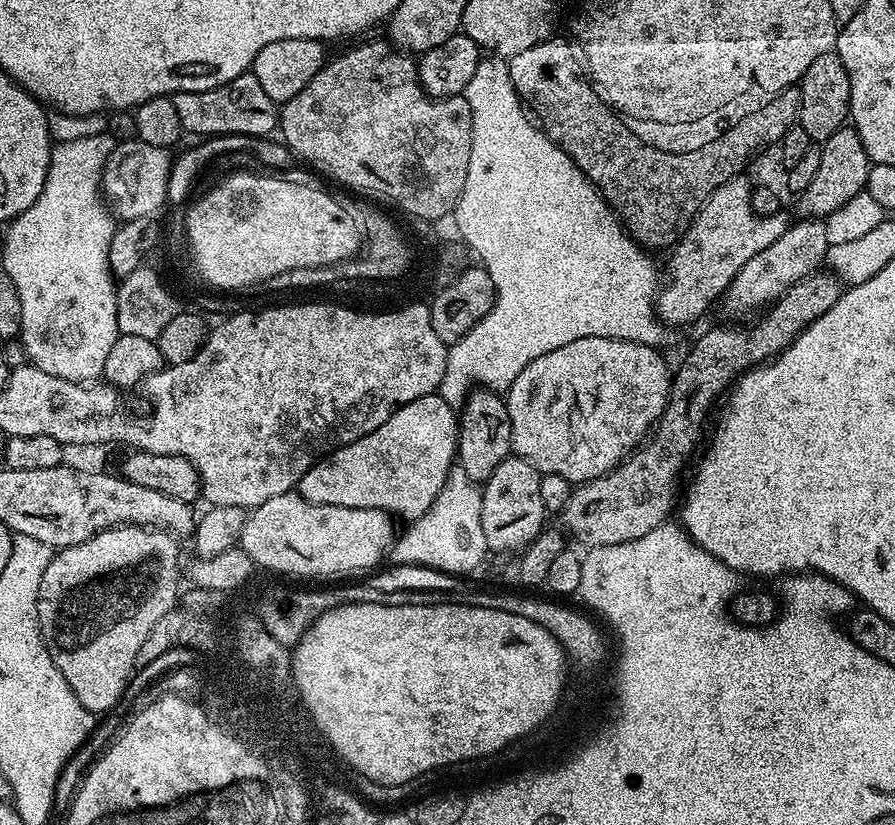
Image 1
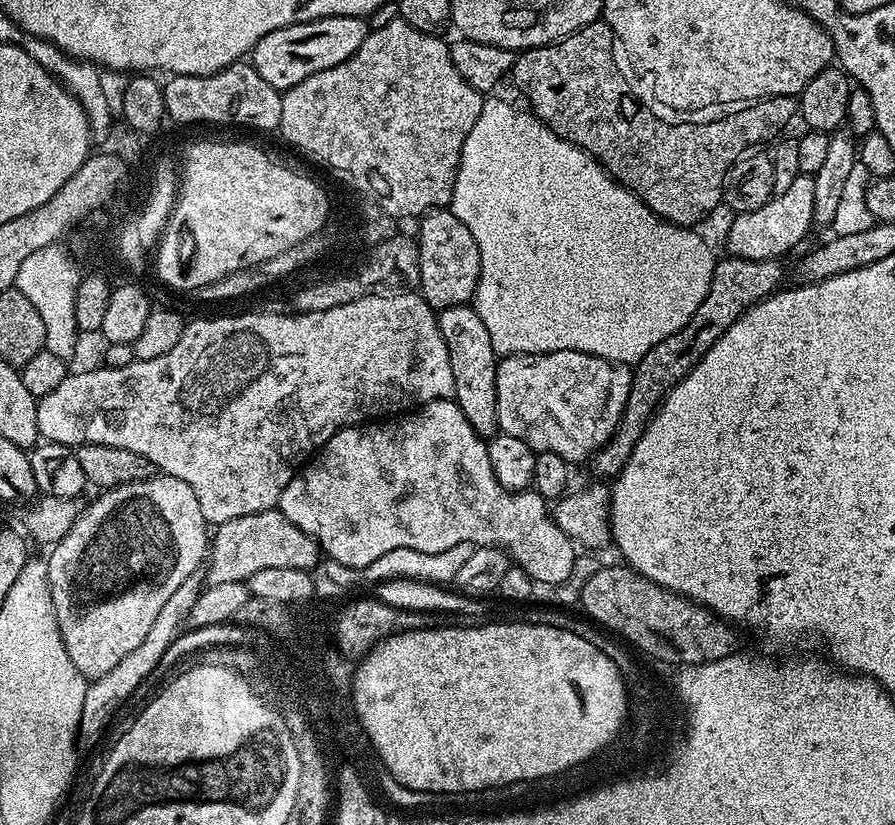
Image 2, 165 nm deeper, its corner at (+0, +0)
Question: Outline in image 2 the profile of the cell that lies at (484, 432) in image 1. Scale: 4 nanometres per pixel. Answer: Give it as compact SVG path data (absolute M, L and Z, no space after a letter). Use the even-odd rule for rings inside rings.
M459 304L439 309L436 317L442 342L450 354L450 371L454 374L454 399L466 414L466 422L482 437L491 438L498 432L498 400L496 398L496 365L498 357L490 342L482 318L478 318L475 307Z

